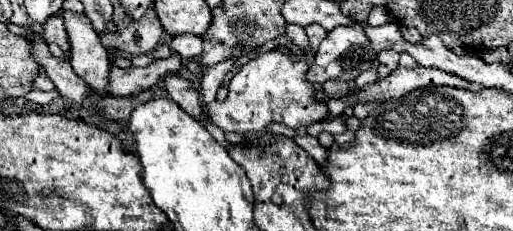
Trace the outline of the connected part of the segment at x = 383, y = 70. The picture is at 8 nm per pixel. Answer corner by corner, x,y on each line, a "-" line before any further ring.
381,51
379,53
379,77
387,77
399,65
399,53
395,51

